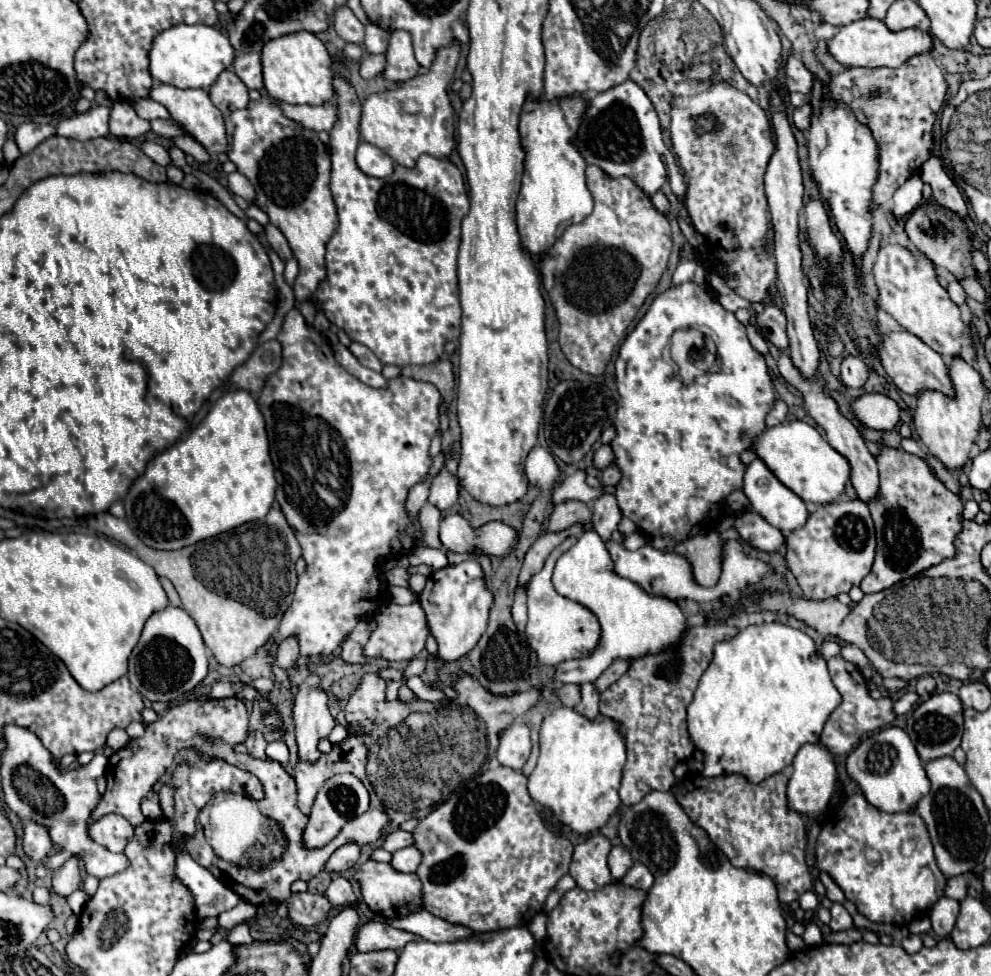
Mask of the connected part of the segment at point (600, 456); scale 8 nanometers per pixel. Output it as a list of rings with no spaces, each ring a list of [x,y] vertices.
[[[610,444],[600,446],[596,450],[596,454],[594,454],[594,466],[600,468],[600,470],[604,470],[612,460],[614,460],[614,452],[612,452],[612,446]]]

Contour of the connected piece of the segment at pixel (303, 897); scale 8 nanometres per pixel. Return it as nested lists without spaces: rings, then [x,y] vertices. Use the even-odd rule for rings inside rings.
[[[310,892],[292,894],[286,900],[286,906],[288,906],[290,922],[294,926],[302,926],[302,928],[312,928],[312,926],[324,922],[330,912],[328,900],[324,896],[316,896]]]

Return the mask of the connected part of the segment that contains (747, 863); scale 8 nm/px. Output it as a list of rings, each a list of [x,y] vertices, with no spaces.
[[[784,772],[764,778],[760,784],[746,780],[740,774],[722,774],[716,778],[690,776],[686,786],[674,786],[672,792],[686,814],[702,826],[710,840],[738,868],[752,868],[768,874],[776,888],[778,900],[790,904],[800,894],[814,888],[814,880],[806,868],[806,824],[804,818],[788,806],[786,796],[788,776]]]

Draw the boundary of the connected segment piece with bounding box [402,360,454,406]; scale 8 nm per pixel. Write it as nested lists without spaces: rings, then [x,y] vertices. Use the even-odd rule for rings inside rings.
[[[440,360],[436,364],[426,364],[426,366],[408,366],[402,368],[402,376],[432,382],[446,400],[446,406],[450,406],[454,396],[454,374],[450,360]]]

